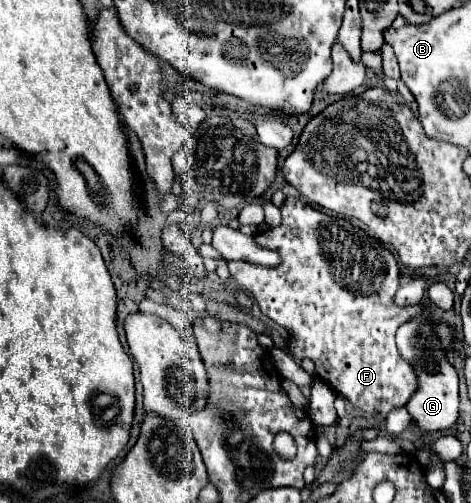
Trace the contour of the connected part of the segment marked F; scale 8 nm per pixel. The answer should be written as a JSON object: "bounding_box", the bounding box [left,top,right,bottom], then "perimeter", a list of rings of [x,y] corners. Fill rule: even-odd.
{"bounding_box":[229,198,455,420],"perimeter":[[[287,198],[287,202],[281,208],[281,214],[283,214],[281,226],[263,230],[255,238],[263,248],[279,252],[283,262],[275,268],[263,268],[247,262],[229,262],[235,286],[247,292],[247,296],[251,296],[259,304],[265,316],[269,316],[273,322],[277,322],[289,332],[287,340],[289,354],[301,360],[303,358],[313,360],[319,380],[327,382],[335,392],[339,392],[361,412],[371,416],[379,414],[385,420],[393,408],[405,406],[413,392],[417,390],[415,370],[413,366],[409,366],[405,358],[401,358],[395,344],[395,332],[399,326],[407,322],[407,318],[415,318],[415,314],[423,314],[423,310],[427,310],[427,318],[435,322],[435,334],[443,342],[443,350],[447,352],[453,348],[455,340],[451,324],[441,316],[429,312],[429,308],[423,304],[405,308],[395,306],[393,296],[399,288],[399,264],[395,256],[383,246],[383,242],[369,236],[363,228],[353,226],[343,218],[327,216],[311,208],[309,204],[301,202],[299,198]]]}

